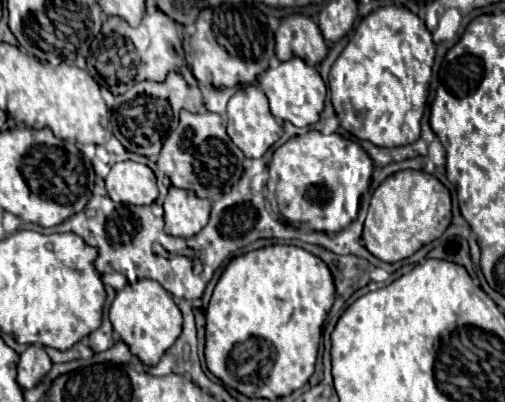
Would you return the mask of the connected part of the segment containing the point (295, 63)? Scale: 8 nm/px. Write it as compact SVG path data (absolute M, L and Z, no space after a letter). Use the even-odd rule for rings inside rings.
M292 57L280 63L276 69L268 69L258 77L258 87L270 101L270 111L282 121L290 121L296 127L314 125L324 109L326 85L314 67L308 67L300 57Z

